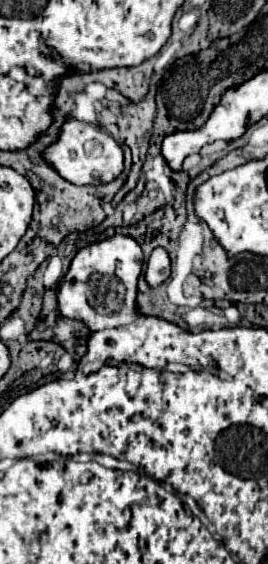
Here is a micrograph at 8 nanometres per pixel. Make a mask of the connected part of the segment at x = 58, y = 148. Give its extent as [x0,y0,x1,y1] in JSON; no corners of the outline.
[42,116,124,186]

